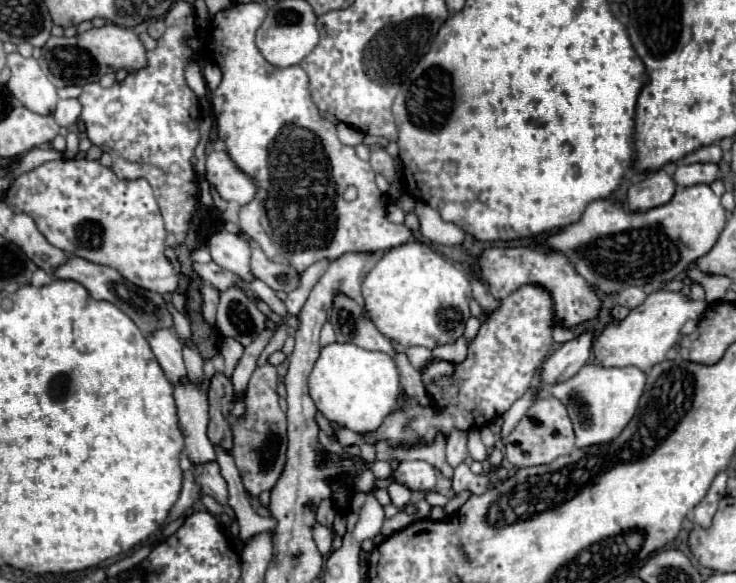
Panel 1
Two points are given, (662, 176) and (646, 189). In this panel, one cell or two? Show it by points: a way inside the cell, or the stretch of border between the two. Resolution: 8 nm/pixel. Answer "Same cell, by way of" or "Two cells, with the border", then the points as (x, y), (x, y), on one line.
Same cell, by way of (652, 182)

